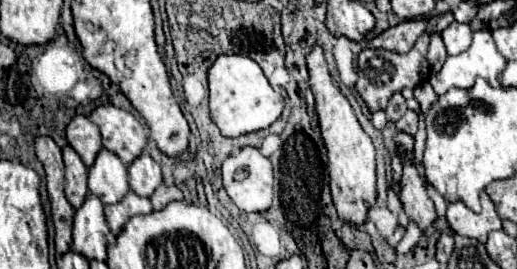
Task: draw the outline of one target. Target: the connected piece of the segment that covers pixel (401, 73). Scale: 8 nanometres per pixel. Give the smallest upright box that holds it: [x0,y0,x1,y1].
[355,34,429,112]

